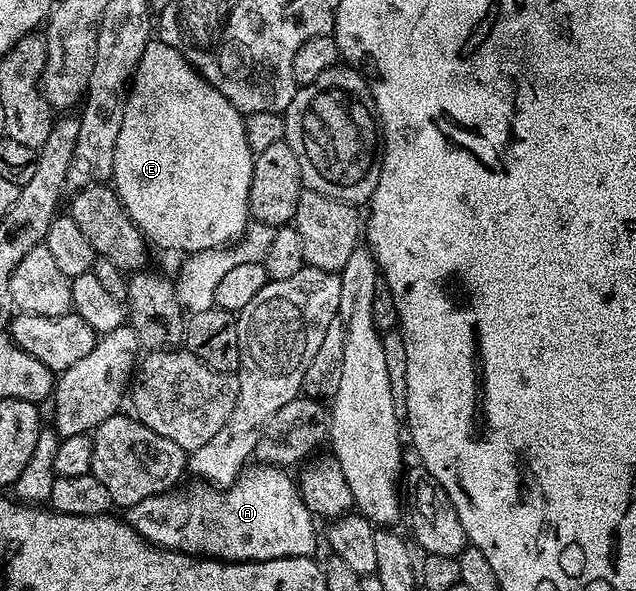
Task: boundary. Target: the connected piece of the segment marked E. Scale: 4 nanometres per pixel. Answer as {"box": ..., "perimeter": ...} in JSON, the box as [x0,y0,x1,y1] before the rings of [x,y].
{"box":[113,39,255,255],"perimeter":[[[153,39],[145,47],[145,55],[141,55],[141,63],[137,67],[135,77],[131,80],[131,87],[125,103],[125,119],[121,123],[121,135],[117,135],[117,147],[113,151],[113,188],[119,197],[119,202],[131,216],[131,222],[142,231],[152,246],[160,245],[163,249],[180,249],[183,255],[205,251],[209,248],[224,248],[238,242],[247,229],[249,222],[249,187],[253,179],[255,154],[249,147],[249,139],[245,135],[245,117],[211,86],[196,69],[187,62],[185,55],[163,41]]]}

